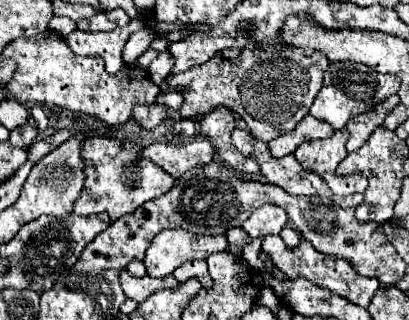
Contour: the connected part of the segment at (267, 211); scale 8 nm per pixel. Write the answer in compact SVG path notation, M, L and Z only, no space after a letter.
M263 205L251 213L251 217L243 223L243 229L251 237L265 237L277 235L287 223L287 213L277 205Z

